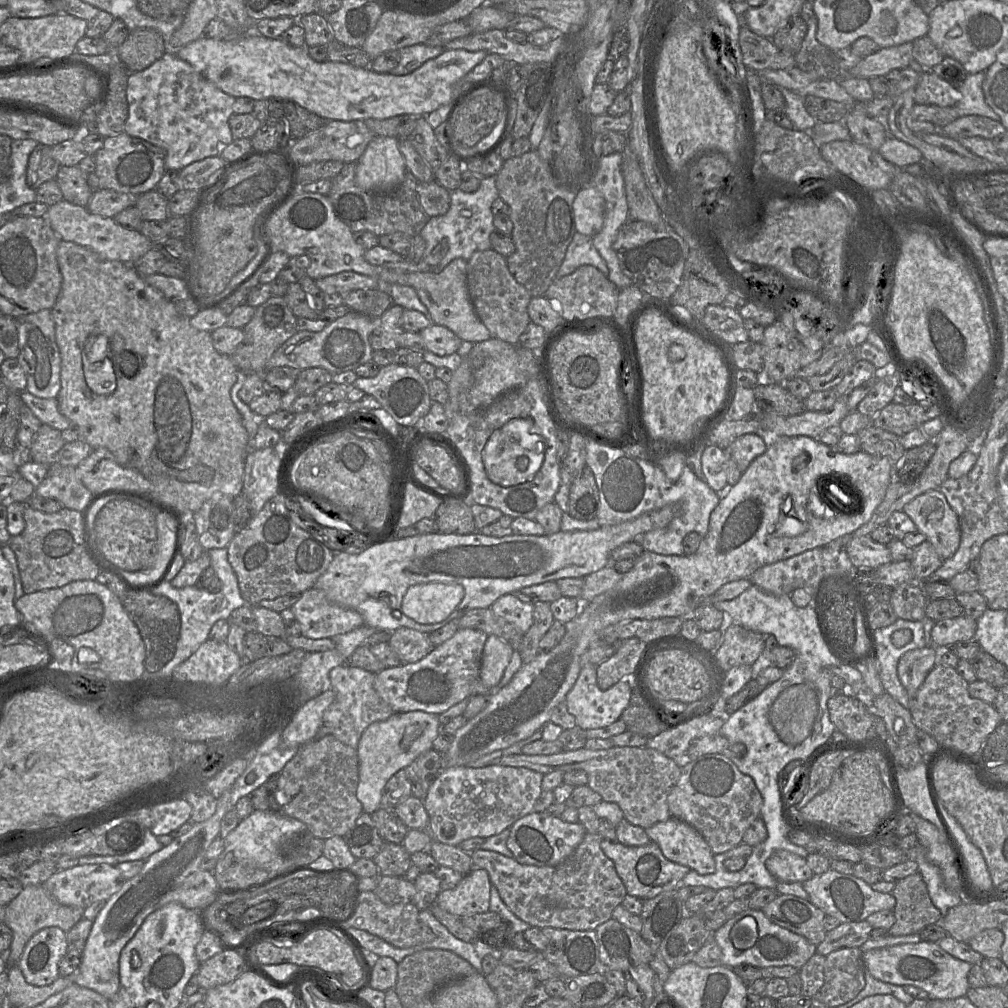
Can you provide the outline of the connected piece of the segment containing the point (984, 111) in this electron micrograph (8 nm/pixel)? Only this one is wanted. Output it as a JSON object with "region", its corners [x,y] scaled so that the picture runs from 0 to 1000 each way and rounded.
{"region":[[[977,70],[958,74],[954,85],[951,87],[953,98],[947,104],[951,116],[970,114],[992,120],[992,115],[982,107],[977,99],[974,87],[977,76]]]}

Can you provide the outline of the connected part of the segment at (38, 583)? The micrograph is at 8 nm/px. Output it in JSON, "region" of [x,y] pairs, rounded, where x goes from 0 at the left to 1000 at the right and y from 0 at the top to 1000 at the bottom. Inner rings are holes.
{"region":[[[25,501],[23,513],[24,526],[17,532],[11,532],[8,540],[17,554],[24,588],[59,583],[77,575],[95,575],[98,565],[88,554],[83,543],[79,507],[63,503],[55,509],[45,509],[30,501]]]}

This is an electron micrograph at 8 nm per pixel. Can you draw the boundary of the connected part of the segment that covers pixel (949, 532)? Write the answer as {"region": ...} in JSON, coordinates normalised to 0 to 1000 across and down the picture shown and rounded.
{"region":[[[932,485],[920,487],[895,506],[919,532],[933,554],[938,557],[950,546],[953,526],[949,510]]]}

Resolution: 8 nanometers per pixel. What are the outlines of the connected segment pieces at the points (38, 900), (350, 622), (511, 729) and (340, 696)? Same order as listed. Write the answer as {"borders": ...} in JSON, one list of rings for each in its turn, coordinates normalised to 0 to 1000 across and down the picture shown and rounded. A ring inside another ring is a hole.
{"borders":[[[[29,878],[5,899],[4,916],[12,923],[13,931],[10,938],[8,959],[18,957],[19,950],[30,931],[46,920],[56,919],[67,925],[78,913],[82,911],[84,901],[65,899],[59,896],[43,878]]],[[[311,582],[300,587],[298,594],[288,604],[297,617],[299,630],[310,634],[331,632],[361,620],[356,607],[326,596],[319,585]]],[[[801,433],[766,434],[759,449],[745,458],[732,479],[706,507],[702,528],[692,546],[677,552],[655,551],[640,546],[629,557],[628,563],[617,569],[606,584],[579,598],[572,611],[561,618],[561,629],[550,643],[542,648],[534,648],[528,656],[520,658],[502,681],[485,691],[482,701],[452,725],[444,744],[437,747],[439,749],[439,763],[463,760],[482,748],[504,742],[537,724],[546,715],[547,704],[561,697],[562,689],[576,666],[576,651],[587,638],[593,636],[594,628],[599,623],[627,614],[682,613],[691,601],[699,601],[698,595],[720,578],[743,574],[750,565],[761,560],[818,542],[847,529],[864,515],[885,477],[886,463],[881,453],[864,451],[855,446],[847,450],[826,448],[823,442]],[[816,476],[833,478],[830,482],[839,491],[837,480],[846,487],[846,491],[841,491],[847,497],[842,510],[831,506],[821,496],[820,499],[816,496],[813,480],[821,480]]],[[[344,658],[335,660],[326,668],[328,684],[332,693],[320,709],[320,719],[327,723],[327,728],[339,737],[353,742],[360,725],[371,716],[384,714],[391,708],[388,701],[371,684],[371,668]]]]}

